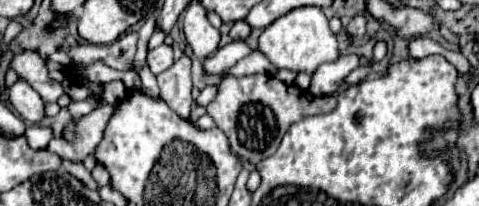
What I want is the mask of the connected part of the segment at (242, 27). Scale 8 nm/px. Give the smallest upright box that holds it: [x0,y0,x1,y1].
[229,20,251,40]

